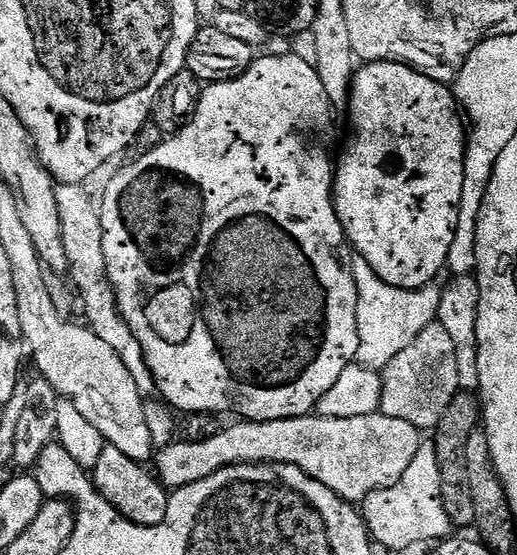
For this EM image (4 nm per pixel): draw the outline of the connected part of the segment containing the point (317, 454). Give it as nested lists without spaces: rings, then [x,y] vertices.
[[[380,411],[371,415],[360,416],[359,419],[331,419],[330,417],[319,417],[310,415],[307,417],[295,417],[291,421],[247,421],[242,420],[240,423],[233,423],[230,427],[222,428],[211,439],[203,439],[203,443],[190,443],[184,439],[177,439],[174,445],[169,445],[166,449],[158,448],[155,453],[155,462],[157,461],[157,471],[155,469],[155,477],[157,481],[165,487],[166,490],[182,489],[191,483],[199,483],[203,479],[207,479],[211,475],[215,475],[221,469],[225,469],[228,465],[294,465],[299,467],[311,479],[315,479],[319,483],[323,483],[323,487],[327,487],[331,491],[335,491],[335,495],[339,495],[345,501],[350,503],[361,503],[367,495],[371,495],[380,489],[391,487],[395,483],[399,483],[399,479],[403,479],[403,471],[407,471],[407,467],[411,467],[411,459],[415,459],[415,455],[419,451],[419,447],[423,443],[422,430],[411,427],[411,423],[403,423],[403,419],[391,419],[387,415],[383,415]]]

